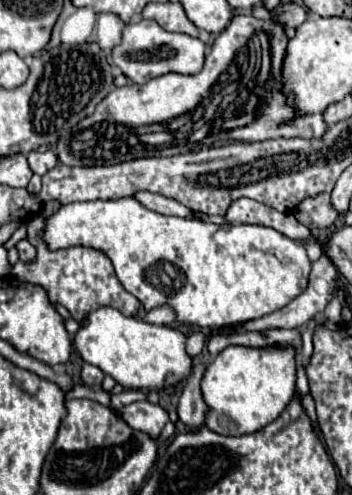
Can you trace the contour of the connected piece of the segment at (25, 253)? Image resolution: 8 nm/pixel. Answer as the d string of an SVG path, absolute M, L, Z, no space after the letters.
M21 239L19 243L17 243L17 251L19 251L19 259L21 261L33 261L35 259L35 247L27 241L27 239Z

